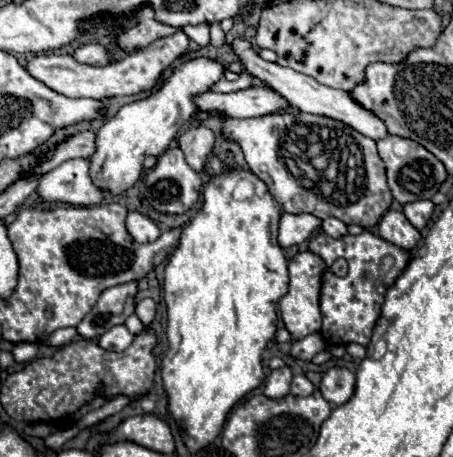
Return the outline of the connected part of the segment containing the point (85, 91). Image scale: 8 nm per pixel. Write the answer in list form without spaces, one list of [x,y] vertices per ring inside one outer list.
[[[178,30],[176,34],[168,38],[160,38],[154,44],[146,46],[144,50],[136,50],[132,54],[126,54],[126,58],[102,66],[88,66],[88,64],[76,64],[72,56],[34,56],[26,64],[26,72],[44,82],[48,88],[70,96],[70,98],[108,98],[108,96],[126,96],[126,94],[140,94],[146,90],[152,90],[158,82],[162,72],[180,56],[186,54],[190,46],[188,36]]]

